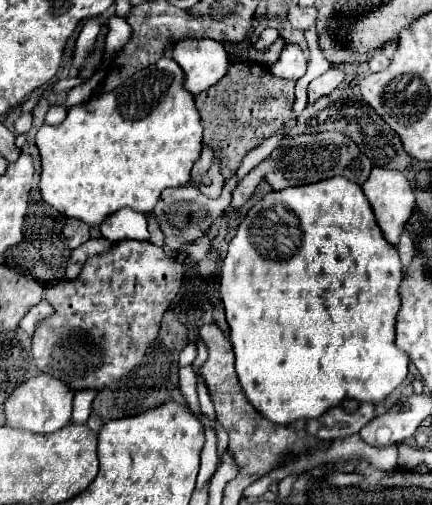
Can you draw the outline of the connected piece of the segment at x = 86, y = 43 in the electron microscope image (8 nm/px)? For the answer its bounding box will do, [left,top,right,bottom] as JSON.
[70,18,100,76]

